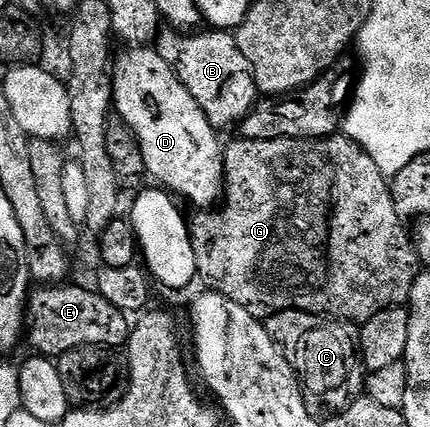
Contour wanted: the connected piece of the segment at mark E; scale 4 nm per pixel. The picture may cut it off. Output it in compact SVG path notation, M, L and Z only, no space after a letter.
M39 285L30 292L25 312L25 339L43 357L58 357L77 347L119 349L131 336L132 320L117 305L109 305L98 290L68 285Z

